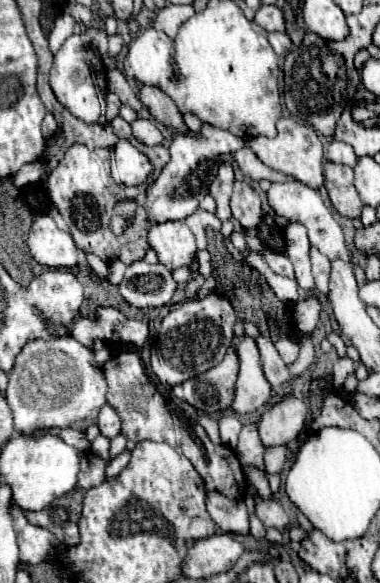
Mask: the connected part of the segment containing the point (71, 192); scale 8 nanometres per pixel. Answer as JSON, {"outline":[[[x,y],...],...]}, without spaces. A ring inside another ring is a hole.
{"outline":[[[115,117],[110,124],[117,132],[119,139],[127,139],[134,147],[150,159],[154,159],[154,171],[146,183],[136,187],[126,187],[114,183],[111,177],[110,161],[112,156],[111,149],[88,149],[86,145],[72,145],[64,159],[58,163],[58,167],[50,173],[50,177],[46,179],[46,189],[50,195],[50,201],[56,205],[56,209],[70,219],[70,233],[76,241],[76,245],[86,251],[86,253],[94,253],[100,259],[104,259],[106,263],[114,261],[114,259],[122,259],[122,261],[136,261],[136,259],[144,259],[146,251],[150,251],[150,243],[148,243],[148,231],[156,224],[148,219],[145,209],[146,189],[151,185],[162,171],[162,167],[170,161],[170,151],[164,145],[148,147],[141,144],[134,138],[132,129],[122,117]],[[118,199],[132,199],[138,205],[136,217],[132,221],[132,225],[128,225],[128,229],[124,231],[120,237],[112,235],[108,229],[108,221],[110,221],[110,213],[112,207]]]}

